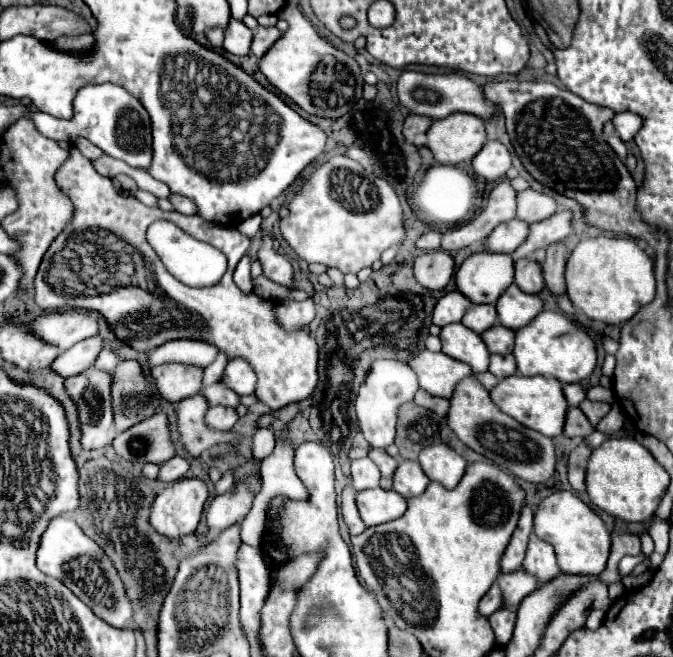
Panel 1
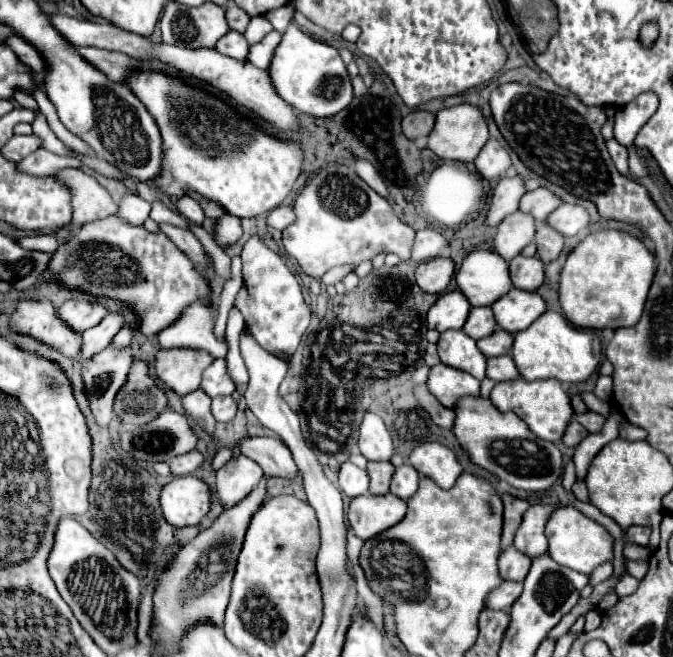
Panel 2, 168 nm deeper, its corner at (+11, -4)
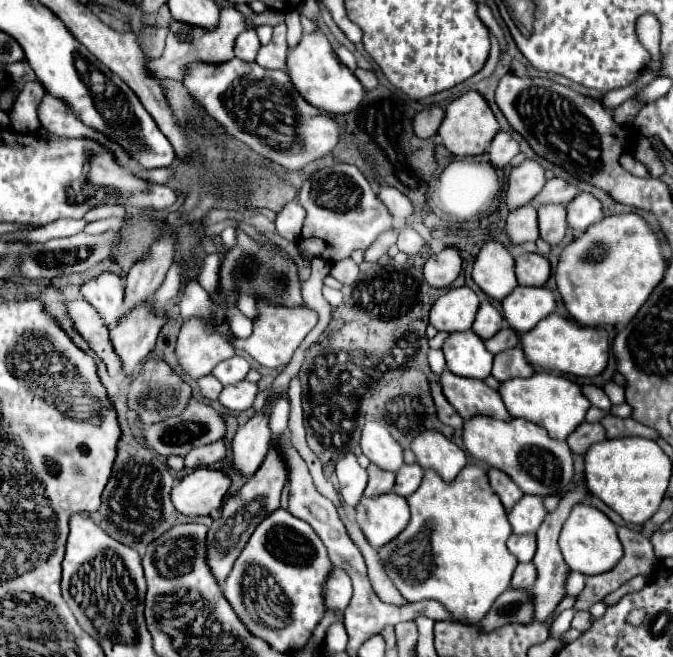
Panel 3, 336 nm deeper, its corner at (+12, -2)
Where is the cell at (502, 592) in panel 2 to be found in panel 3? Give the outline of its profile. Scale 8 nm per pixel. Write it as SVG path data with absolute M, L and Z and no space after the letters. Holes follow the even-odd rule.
M532 562L526 564L518 564L516 572L512 576L512 586L514 588L532 588L532 584L536 582L536 566Z

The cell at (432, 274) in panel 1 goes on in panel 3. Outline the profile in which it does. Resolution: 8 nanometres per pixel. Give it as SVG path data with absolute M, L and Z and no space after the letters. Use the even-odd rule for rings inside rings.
M444 248L440 254L434 254L424 264L424 278L434 288L450 286L462 270L462 258L456 248Z

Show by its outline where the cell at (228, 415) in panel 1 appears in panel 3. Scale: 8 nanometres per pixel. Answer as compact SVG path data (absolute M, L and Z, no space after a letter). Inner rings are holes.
M240 382L240 384L232 384L232 386L226 386L220 394L220 404L226 406L228 410L232 412L242 412L242 410L248 410L252 408L254 400L256 400L256 394L258 394L258 384L256 382Z

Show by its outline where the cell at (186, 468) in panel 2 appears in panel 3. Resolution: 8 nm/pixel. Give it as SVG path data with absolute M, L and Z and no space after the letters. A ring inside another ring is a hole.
M224 440L204 444L194 448L192 452L186 454L186 468L198 468L198 466L212 466L220 462L226 456L226 444Z

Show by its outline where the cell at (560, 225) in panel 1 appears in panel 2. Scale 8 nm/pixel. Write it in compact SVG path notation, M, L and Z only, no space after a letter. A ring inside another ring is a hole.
M573 204L559 206L545 220L545 224L549 228L553 228L555 232L559 232L561 236L575 236L575 234L579 234L583 228L587 228L587 222L589 222L587 210L581 208L581 206L573 206Z

